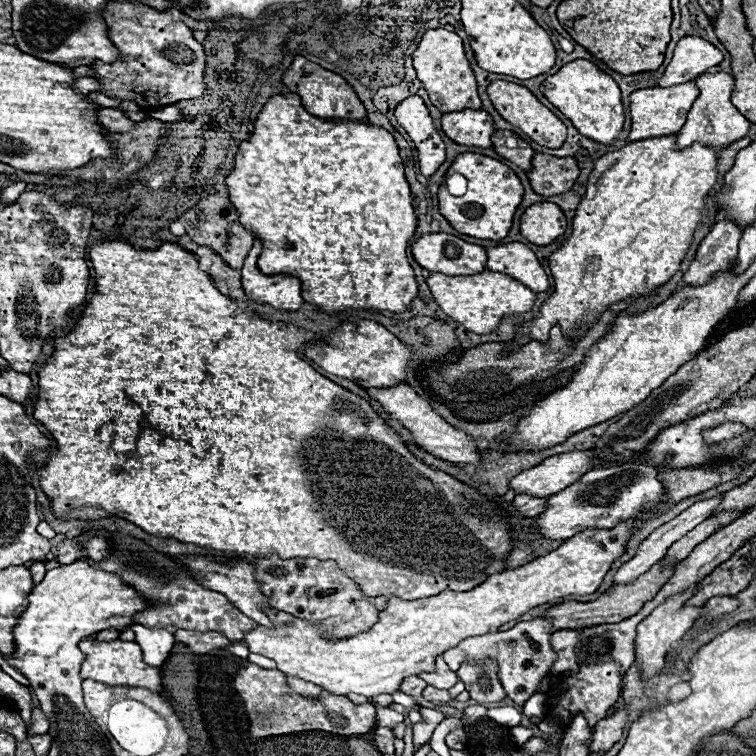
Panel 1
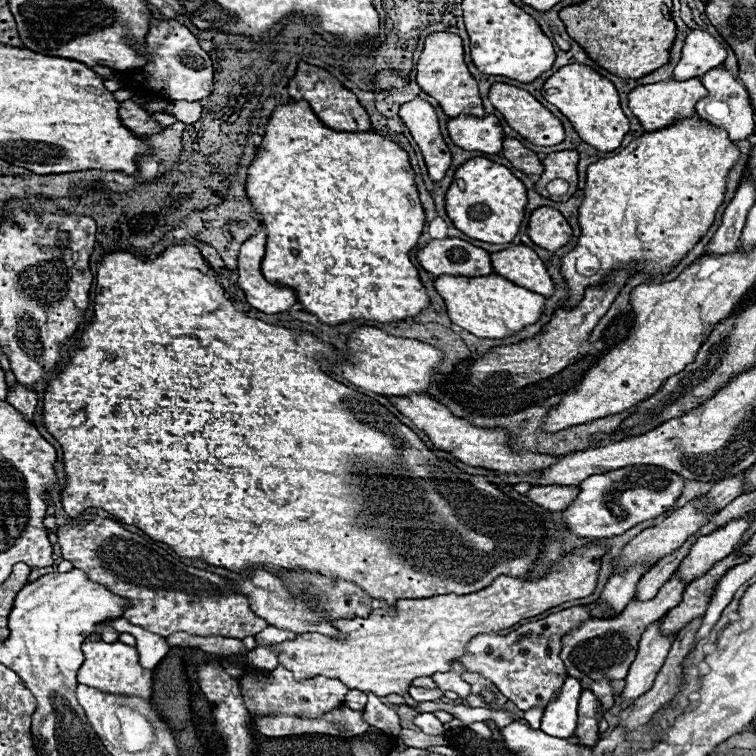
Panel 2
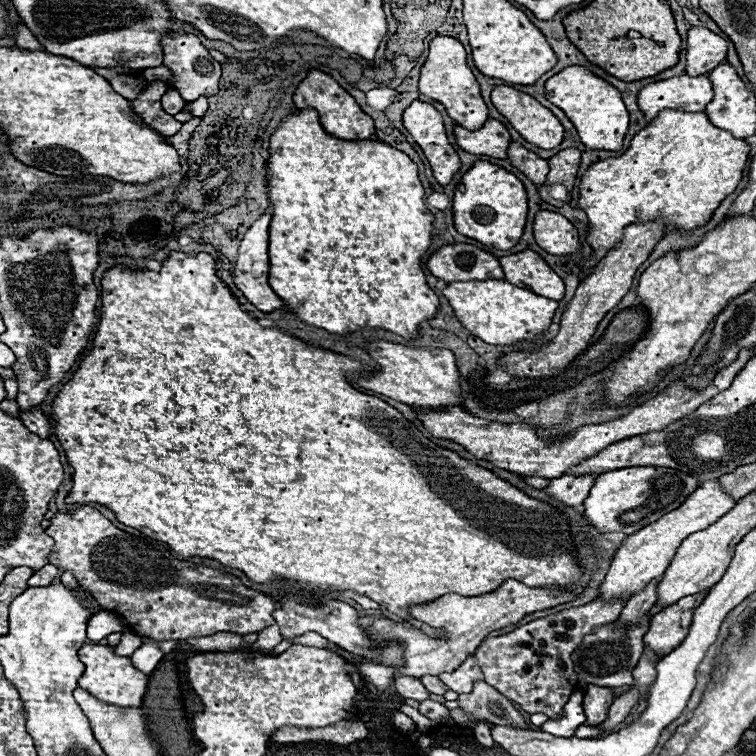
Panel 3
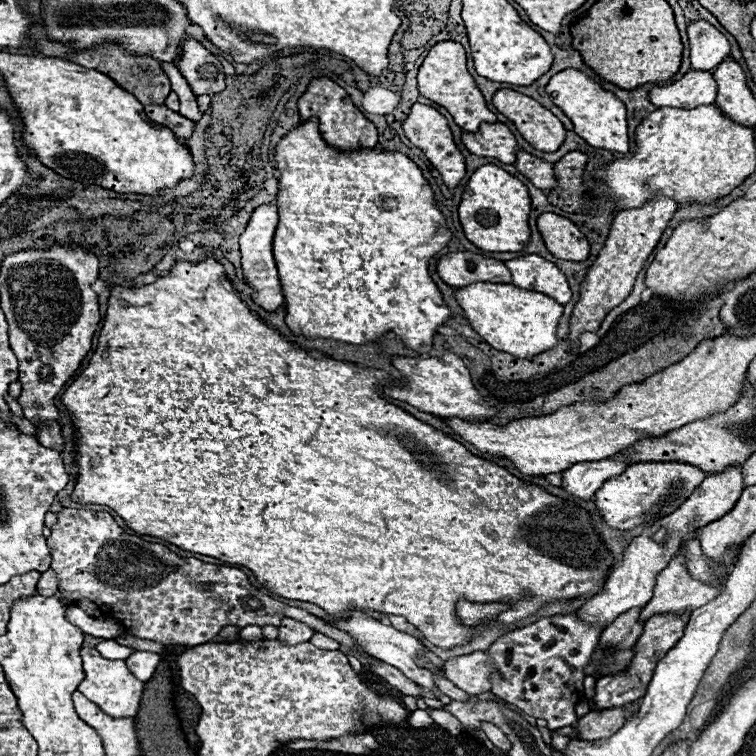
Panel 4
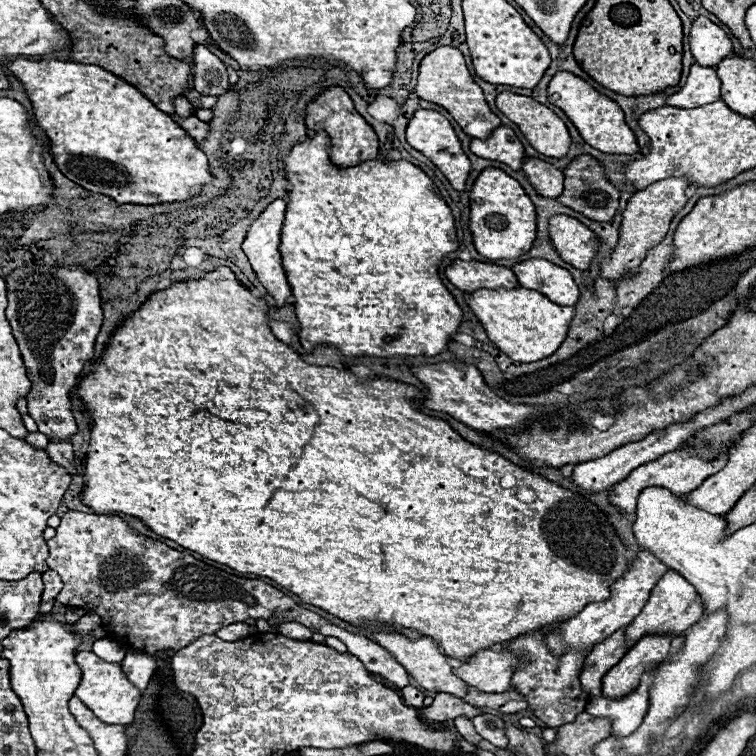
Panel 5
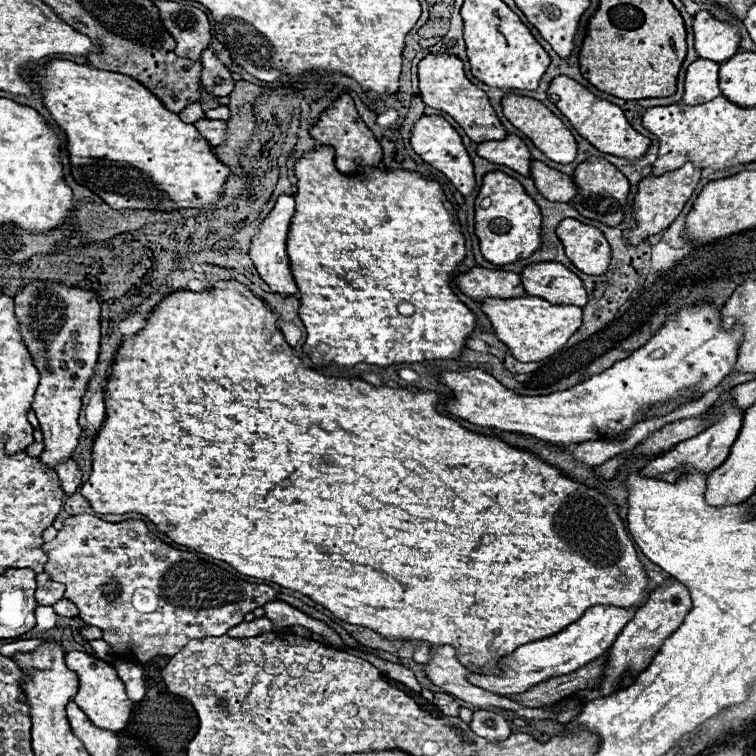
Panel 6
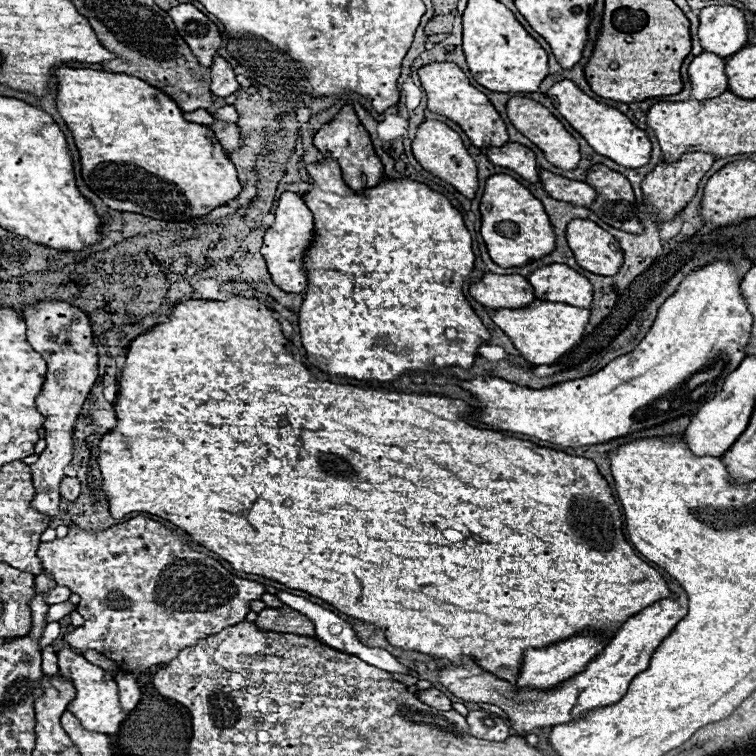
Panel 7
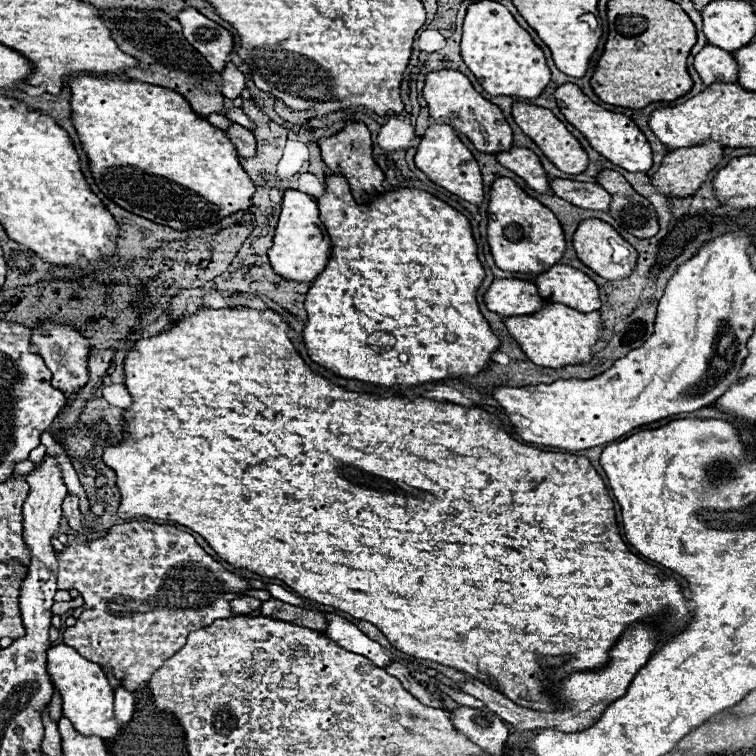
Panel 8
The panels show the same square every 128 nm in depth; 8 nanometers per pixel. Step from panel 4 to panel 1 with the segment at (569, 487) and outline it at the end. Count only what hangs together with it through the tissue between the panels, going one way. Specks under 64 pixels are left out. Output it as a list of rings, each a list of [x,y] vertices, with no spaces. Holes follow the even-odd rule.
[[[520,494],[514,498],[514,506],[522,518],[532,518],[532,516],[538,516],[546,508],[546,498],[534,498],[534,496]]]

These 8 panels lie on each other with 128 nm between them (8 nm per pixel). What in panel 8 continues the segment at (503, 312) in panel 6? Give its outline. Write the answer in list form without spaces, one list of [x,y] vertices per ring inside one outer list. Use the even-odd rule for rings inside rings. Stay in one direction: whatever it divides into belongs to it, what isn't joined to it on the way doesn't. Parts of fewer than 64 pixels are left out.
[[[544,304],[538,312],[528,316],[506,316],[504,326],[520,344],[528,360],[542,368],[560,368],[568,364],[586,364],[592,358],[592,346],[602,334],[598,312],[576,312],[564,304]]]

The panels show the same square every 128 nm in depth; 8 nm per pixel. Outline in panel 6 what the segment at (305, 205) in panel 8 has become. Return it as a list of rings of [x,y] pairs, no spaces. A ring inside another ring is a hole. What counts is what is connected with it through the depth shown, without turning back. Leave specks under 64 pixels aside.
[[[282,194],[276,200],[276,206],[272,208],[272,212],[260,224],[256,236],[252,238],[252,244],[250,244],[250,258],[252,258],[258,274],[272,288],[272,292],[276,292],[284,298],[298,292],[298,286],[296,286],[292,272],[290,272],[290,266],[288,266],[288,254],[286,254],[286,234],[288,234],[292,216],[294,216],[294,198]]]

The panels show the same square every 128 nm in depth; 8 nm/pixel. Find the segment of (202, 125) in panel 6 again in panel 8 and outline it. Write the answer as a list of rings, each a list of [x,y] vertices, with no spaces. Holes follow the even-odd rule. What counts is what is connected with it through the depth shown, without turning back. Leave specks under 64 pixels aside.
[[[232,124],[232,126],[228,126],[224,132],[226,132],[228,140],[236,146],[238,156],[250,158],[250,156],[256,152],[256,140],[254,140],[254,134],[252,134],[250,130],[246,130],[244,126]]]

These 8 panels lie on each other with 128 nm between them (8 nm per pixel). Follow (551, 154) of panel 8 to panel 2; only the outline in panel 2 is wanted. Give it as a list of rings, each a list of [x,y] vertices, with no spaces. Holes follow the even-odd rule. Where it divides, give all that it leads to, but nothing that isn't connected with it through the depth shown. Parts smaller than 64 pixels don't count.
[[[496,82],[490,88],[488,96],[490,96],[490,102],[494,104],[494,108],[510,124],[510,128],[514,128],[528,142],[532,142],[536,146],[556,146],[556,144],[560,144],[564,140],[564,126],[562,126],[562,122],[550,110],[546,110],[530,92],[526,92],[522,88],[516,88],[516,86],[510,86],[510,84]]]

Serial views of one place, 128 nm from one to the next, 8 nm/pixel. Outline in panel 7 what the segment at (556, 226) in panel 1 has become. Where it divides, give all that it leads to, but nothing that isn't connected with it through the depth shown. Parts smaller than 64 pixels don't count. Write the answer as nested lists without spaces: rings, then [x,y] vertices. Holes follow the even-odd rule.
[[[572,220],[566,226],[566,240],[570,250],[574,252],[574,258],[578,262],[578,266],[582,266],[584,270],[598,274],[598,276],[614,276],[622,264],[622,252],[614,250],[612,244],[616,244],[616,240],[598,224],[590,222],[590,220]]]

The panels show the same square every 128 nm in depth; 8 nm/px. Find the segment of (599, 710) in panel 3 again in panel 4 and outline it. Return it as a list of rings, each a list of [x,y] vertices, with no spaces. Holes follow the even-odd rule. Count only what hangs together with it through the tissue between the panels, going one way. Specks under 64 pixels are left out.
[[[684,612],[684,614],[662,614],[662,616],[652,616],[652,618],[646,620],[644,634],[636,642],[636,656],[630,664],[630,670],[626,670],[622,676],[608,676],[608,678],[600,678],[596,682],[596,688],[594,688],[596,694],[592,698],[596,710],[606,710],[606,708],[612,708],[612,706],[624,706],[624,704],[634,702],[634,700],[644,696],[646,684],[650,682],[652,672],[654,672],[654,664],[662,656],[666,656],[666,652],[670,648],[674,648],[674,644],[682,638],[688,616],[690,616],[688,612]]]

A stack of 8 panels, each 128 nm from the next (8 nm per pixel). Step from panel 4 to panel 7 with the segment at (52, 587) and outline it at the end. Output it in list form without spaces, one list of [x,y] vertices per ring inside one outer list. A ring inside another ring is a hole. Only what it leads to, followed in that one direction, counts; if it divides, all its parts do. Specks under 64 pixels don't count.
[[[56,584],[52,590],[46,592],[46,604],[60,604],[60,602],[66,602],[70,598],[70,590],[66,586],[60,586]]]

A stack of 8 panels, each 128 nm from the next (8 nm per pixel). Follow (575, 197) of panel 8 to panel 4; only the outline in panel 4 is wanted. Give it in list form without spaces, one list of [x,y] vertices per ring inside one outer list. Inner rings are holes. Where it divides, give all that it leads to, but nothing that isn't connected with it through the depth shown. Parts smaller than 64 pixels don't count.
[[[524,150],[516,152],[516,168],[540,190],[550,190],[556,184],[552,164],[540,160],[540,158],[524,152]]]

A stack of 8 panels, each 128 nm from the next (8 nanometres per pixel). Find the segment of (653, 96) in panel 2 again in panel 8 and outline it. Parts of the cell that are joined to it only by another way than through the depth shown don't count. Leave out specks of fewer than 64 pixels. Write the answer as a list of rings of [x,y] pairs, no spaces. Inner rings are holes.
[[[706,44],[696,56],[694,56],[694,68],[698,76],[702,78],[702,84],[708,88],[716,82],[736,82],[738,64],[730,52],[724,52],[722,48]]]

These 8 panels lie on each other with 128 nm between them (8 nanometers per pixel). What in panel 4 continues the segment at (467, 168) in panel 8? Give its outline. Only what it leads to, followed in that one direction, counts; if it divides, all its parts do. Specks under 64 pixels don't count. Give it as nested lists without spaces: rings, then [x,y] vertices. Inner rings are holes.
[[[416,102],[410,108],[410,114],[406,116],[406,120],[404,120],[402,126],[404,126],[406,138],[426,154],[426,158],[432,162],[432,166],[440,172],[444,184],[448,188],[454,188],[462,180],[462,176],[464,176],[464,156],[460,154],[460,150],[456,148],[456,144],[452,140],[452,132],[448,128],[446,118],[436,108]]]

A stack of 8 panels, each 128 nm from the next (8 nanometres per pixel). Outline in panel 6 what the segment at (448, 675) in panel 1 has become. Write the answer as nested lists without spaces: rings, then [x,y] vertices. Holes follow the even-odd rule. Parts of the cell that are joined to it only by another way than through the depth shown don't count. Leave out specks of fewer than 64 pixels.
[[[594,606],[588,608],[584,612],[584,616],[580,620],[576,620],[574,624],[570,624],[568,628],[564,628],[558,634],[552,634],[548,638],[536,640],[536,642],[528,642],[520,648],[516,648],[510,656],[504,656],[498,660],[498,674],[470,674],[470,682],[478,688],[484,688],[488,692],[494,694],[520,694],[526,692],[528,688],[554,678],[554,676],[564,676],[570,674],[578,668],[582,668],[584,664],[596,660],[598,656],[602,656],[612,642],[616,640],[616,636],[622,632],[622,628],[634,618],[636,610],[632,608],[618,608],[618,606]]]

